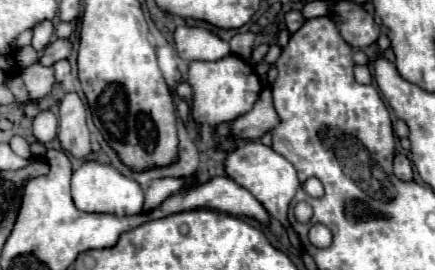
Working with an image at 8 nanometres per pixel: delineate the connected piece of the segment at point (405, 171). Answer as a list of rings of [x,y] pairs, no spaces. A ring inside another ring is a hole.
[[[396,155],[394,157],[394,173],[402,181],[412,181],[412,163],[408,161],[406,155]]]

